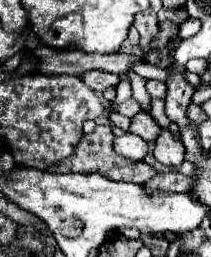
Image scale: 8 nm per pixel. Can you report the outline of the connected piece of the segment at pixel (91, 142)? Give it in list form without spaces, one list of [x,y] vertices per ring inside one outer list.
[[[96,125],[96,129],[92,133],[84,133],[80,143],[76,145],[74,153],[62,161],[62,165],[56,167],[56,171],[60,173],[90,173],[90,171],[98,171],[104,177],[110,177],[112,181],[126,181],[126,183],[146,183],[150,181],[156,171],[144,163],[144,161],[130,161],[126,157],[120,157],[114,151],[114,133],[110,125]]]

